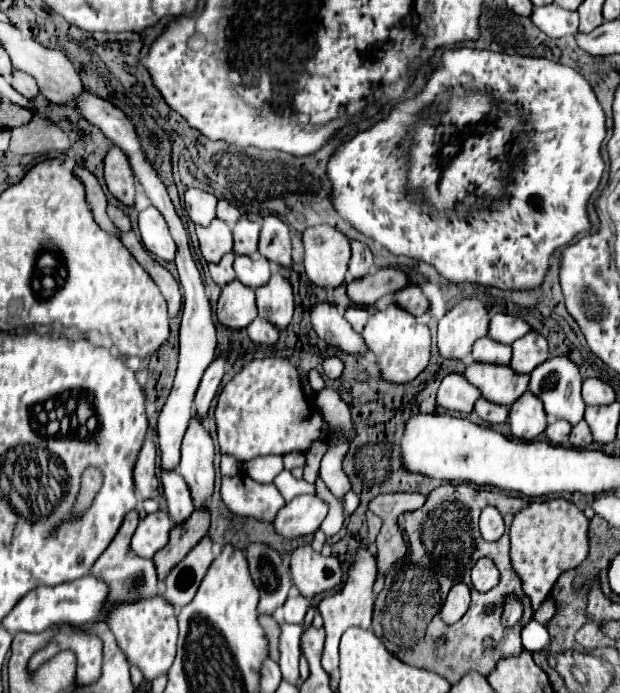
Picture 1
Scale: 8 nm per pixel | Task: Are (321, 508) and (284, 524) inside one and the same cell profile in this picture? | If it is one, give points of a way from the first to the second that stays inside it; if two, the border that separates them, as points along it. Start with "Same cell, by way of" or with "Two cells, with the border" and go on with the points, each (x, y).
Same cell, by way of (302, 522)

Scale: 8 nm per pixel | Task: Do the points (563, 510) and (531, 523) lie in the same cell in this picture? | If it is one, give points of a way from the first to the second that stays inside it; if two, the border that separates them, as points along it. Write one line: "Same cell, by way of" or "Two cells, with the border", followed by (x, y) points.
Same cell, by way of (544, 515)

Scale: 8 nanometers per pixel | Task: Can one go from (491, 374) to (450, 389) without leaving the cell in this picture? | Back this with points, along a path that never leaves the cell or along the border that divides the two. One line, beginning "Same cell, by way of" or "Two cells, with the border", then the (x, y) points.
Two cells, with the border (464, 374), (465, 379), (467, 379), (469, 383), (472, 383), (475, 387), (477, 387), (477, 389), (479, 389), (479, 391), (481, 391), (482, 396)

